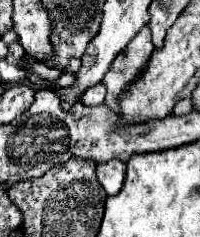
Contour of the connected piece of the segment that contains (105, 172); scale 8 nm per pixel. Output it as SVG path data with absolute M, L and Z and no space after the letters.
M108 160L104 164L98 164L96 168L96 176L98 182L104 186L106 194L118 194L124 182L124 174L126 174L126 164L120 160Z

